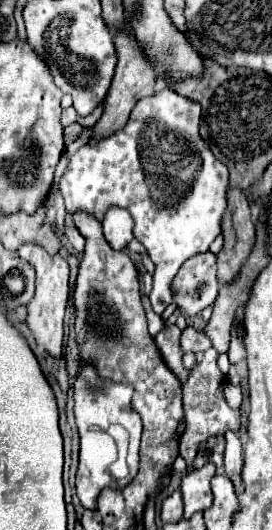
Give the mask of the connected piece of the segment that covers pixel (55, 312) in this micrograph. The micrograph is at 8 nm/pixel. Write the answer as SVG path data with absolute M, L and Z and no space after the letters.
M22 245L18 255L22 259L26 259L34 269L36 269L36 295L34 299L28 303L28 317L26 317L26 325L30 327L38 347L42 353L54 357L54 359L62 359L62 339L64 339L64 311L68 305L68 275L70 275L70 267L68 263L60 257L54 255L50 257L40 245Z

